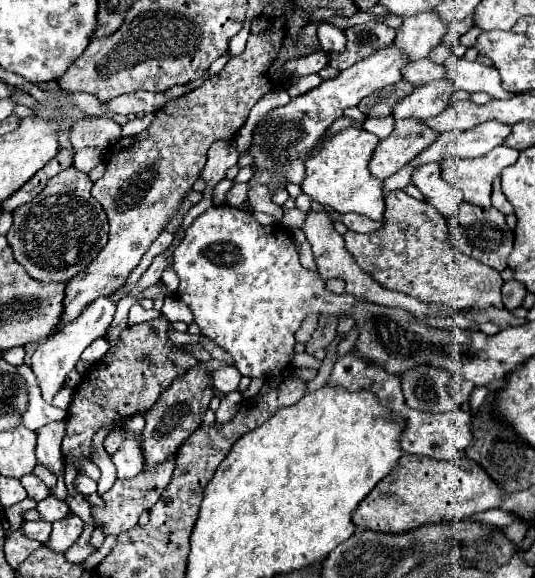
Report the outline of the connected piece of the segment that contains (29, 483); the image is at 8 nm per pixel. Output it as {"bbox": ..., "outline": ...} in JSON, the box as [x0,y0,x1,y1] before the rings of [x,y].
{"bbox":[21,474,49,502],"outline":[[[27,474],[27,476],[23,476],[23,478],[21,478],[21,484],[23,484],[23,488],[27,490],[29,498],[33,498],[35,502],[41,502],[41,500],[49,494],[47,486],[45,486],[35,474]]]}

